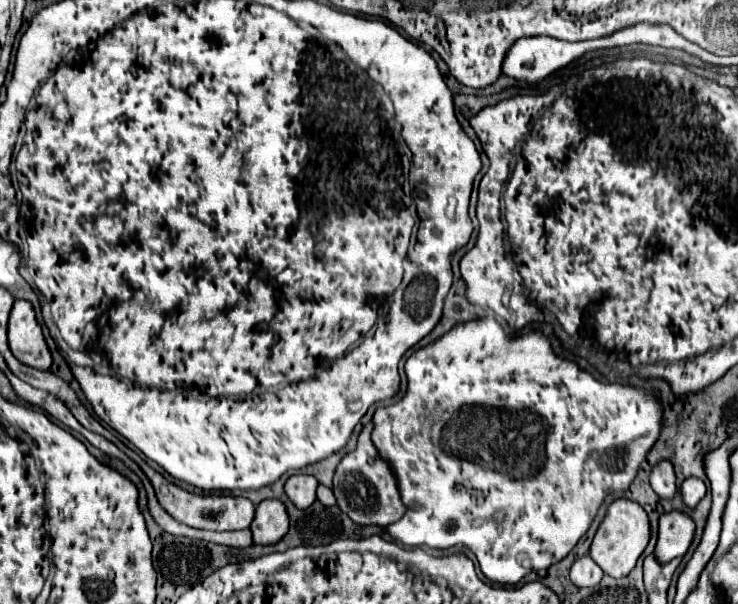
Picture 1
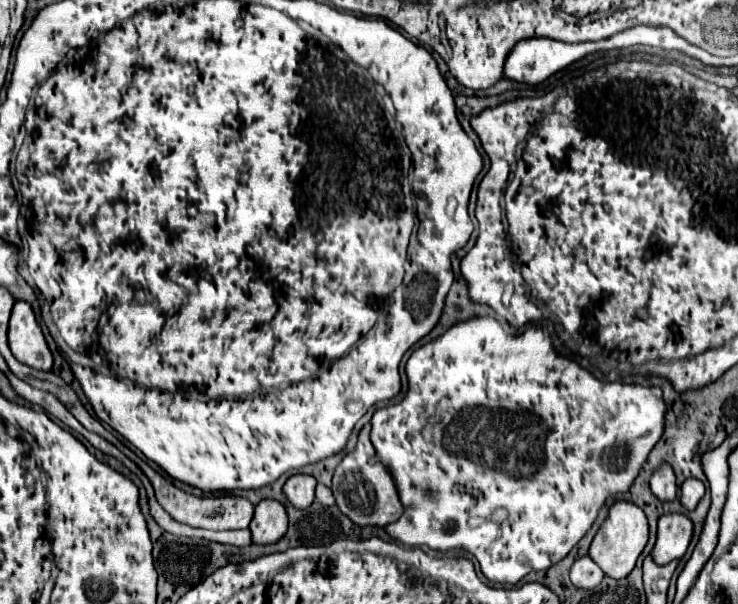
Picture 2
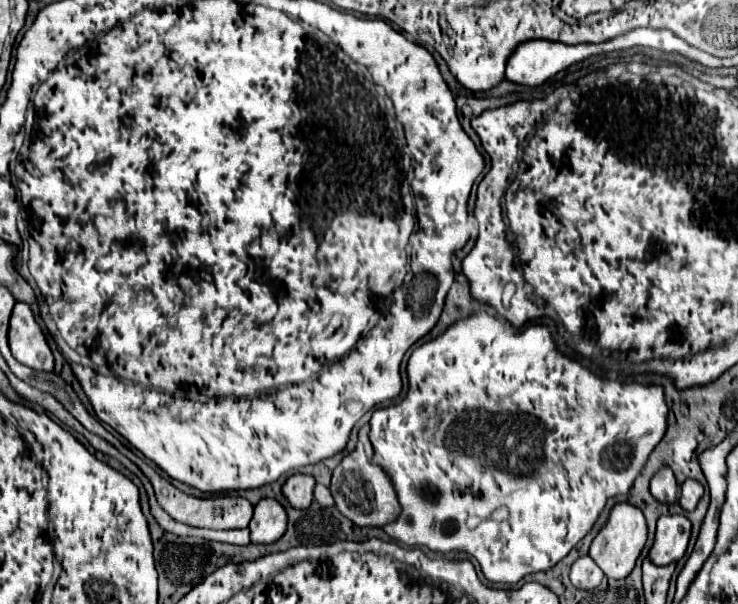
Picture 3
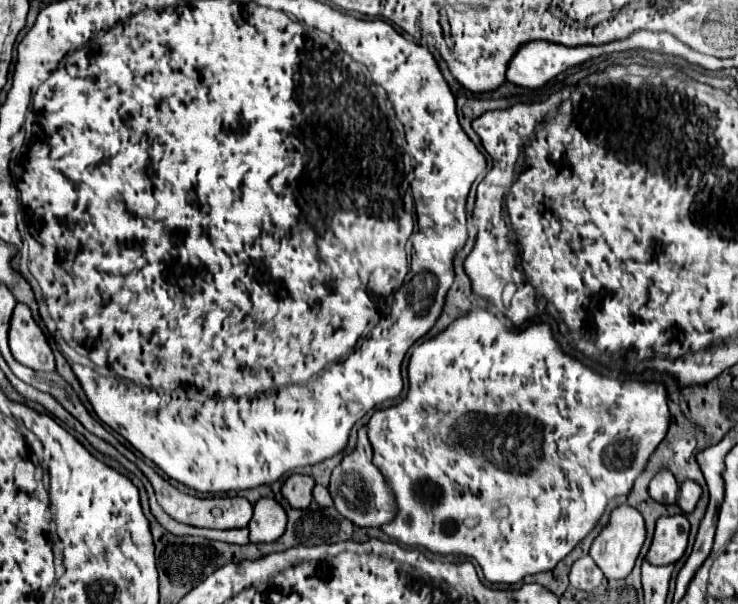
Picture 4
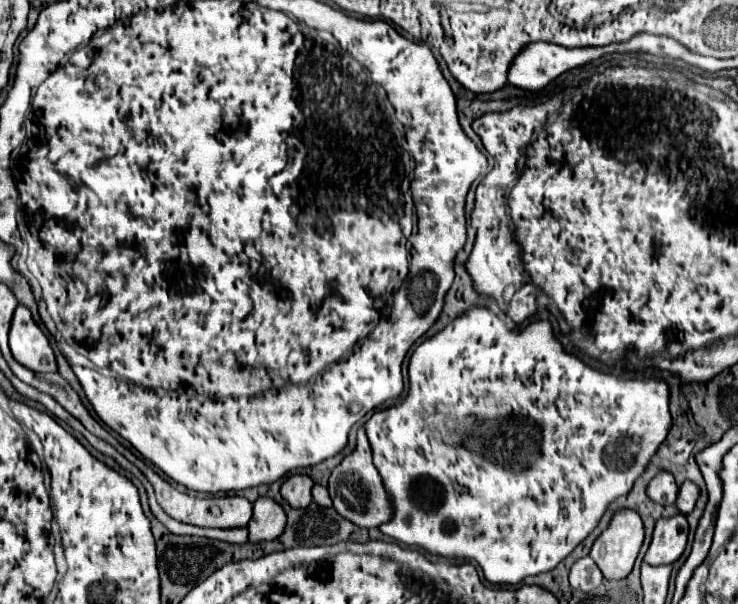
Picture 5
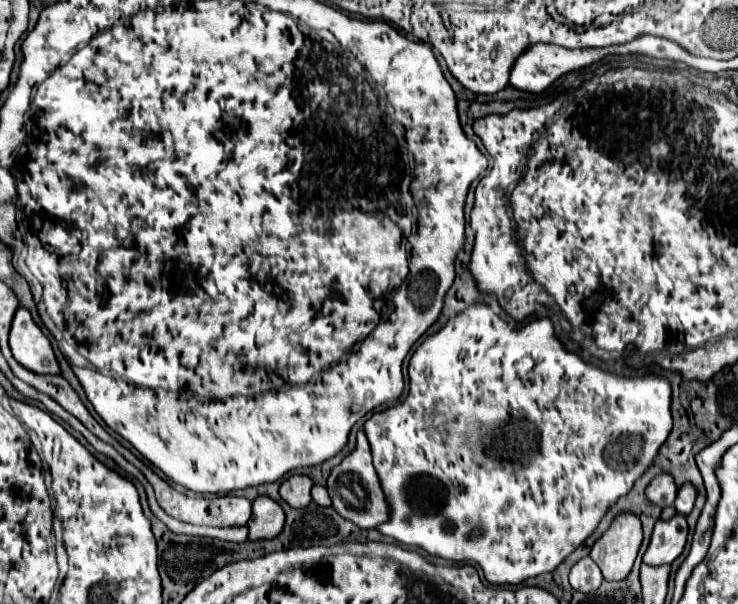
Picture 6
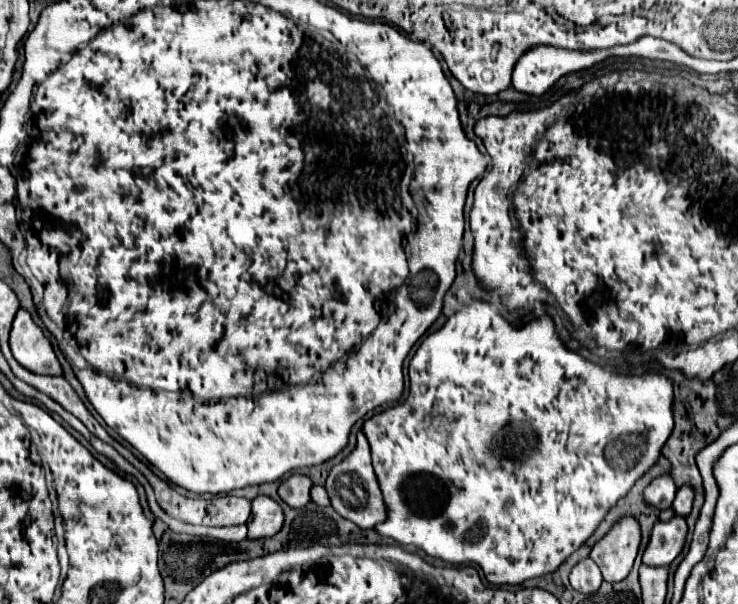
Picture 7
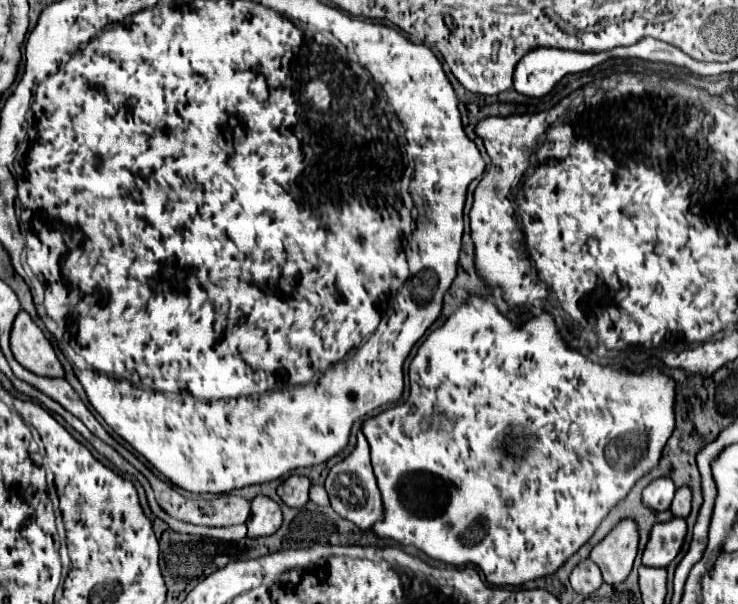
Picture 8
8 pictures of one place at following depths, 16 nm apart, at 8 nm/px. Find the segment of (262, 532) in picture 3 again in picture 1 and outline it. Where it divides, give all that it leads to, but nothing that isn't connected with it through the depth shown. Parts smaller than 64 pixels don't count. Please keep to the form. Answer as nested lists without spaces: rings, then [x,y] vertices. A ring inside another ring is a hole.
[[[264,500],[256,506],[256,518],[250,526],[254,534],[254,544],[276,544],[288,532],[290,518],[284,510],[286,508],[280,500]]]

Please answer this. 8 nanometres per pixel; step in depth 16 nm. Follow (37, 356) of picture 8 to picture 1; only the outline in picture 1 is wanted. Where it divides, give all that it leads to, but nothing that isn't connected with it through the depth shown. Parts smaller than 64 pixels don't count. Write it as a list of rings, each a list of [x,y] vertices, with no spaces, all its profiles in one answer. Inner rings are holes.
[[[14,300],[8,320],[8,344],[12,354],[26,366],[48,370],[52,364],[50,350],[28,300]]]

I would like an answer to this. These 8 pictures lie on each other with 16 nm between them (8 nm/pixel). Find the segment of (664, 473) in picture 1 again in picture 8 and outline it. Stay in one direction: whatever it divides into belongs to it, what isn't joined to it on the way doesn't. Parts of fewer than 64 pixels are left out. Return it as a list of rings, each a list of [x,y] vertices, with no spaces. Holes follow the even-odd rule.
[[[662,476],[662,478],[656,478],[654,482],[650,482],[646,488],[644,488],[644,506],[656,510],[656,512],[664,512],[670,508],[672,504],[672,498],[674,498],[674,492],[676,492],[676,486],[670,478]]]

